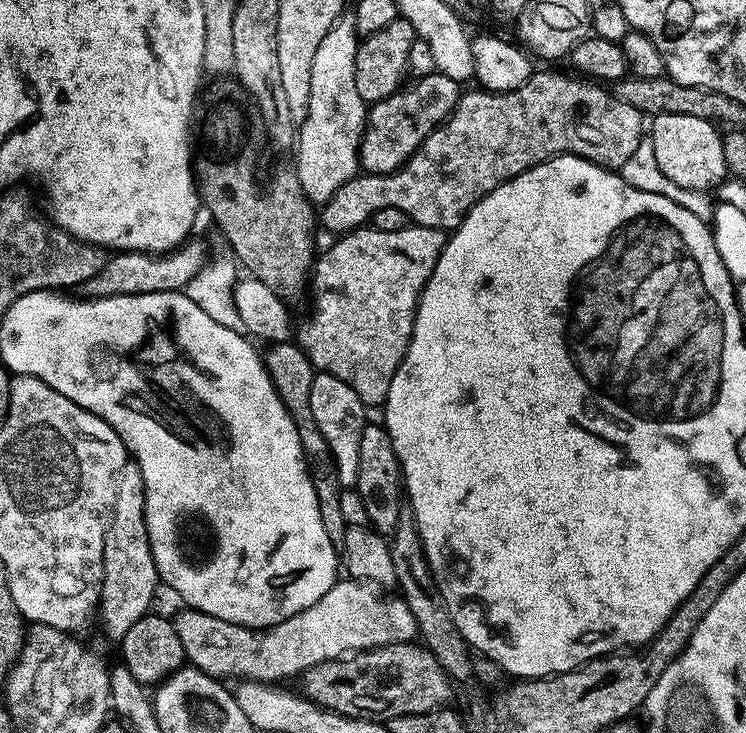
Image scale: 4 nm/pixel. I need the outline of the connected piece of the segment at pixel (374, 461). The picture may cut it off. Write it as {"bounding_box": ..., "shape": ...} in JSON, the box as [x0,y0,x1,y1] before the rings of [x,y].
{"bounding_box":[354,422,406,534],"shape":[[[368,422],[364,425],[362,442],[358,445],[358,478],[354,491],[362,498],[362,506],[366,506],[369,525],[381,534],[391,534],[398,526],[400,517],[405,515],[406,489],[394,442],[383,423]]]}

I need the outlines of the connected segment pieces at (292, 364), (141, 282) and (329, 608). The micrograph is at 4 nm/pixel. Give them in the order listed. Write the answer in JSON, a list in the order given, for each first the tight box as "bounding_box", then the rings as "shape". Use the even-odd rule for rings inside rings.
[{"bounding_box":[263,343,349,545],"shape":[[[269,343],[268,352],[263,353],[264,365],[270,374],[270,382],[274,382],[274,390],[278,390],[278,398],[286,406],[294,426],[298,430],[298,438],[302,442],[304,460],[308,463],[308,473],[314,486],[314,494],[318,494],[318,510],[322,518],[322,526],[326,526],[326,534],[330,534],[330,542],[343,545],[349,524],[342,518],[342,498],[340,479],[334,462],[334,454],[330,450],[330,442],[322,438],[322,430],[318,430],[318,422],[314,422],[314,413],[310,410],[310,382],[314,375],[308,355],[299,343]]]},{"bounding_box":[79,238,206,300],"shape":[[[197,238],[189,239],[173,252],[153,254],[150,252],[117,252],[105,263],[104,269],[94,278],[79,284],[81,297],[97,300],[111,296],[137,296],[159,292],[179,292],[198,274],[206,263],[204,244]]]},{"bounding_box":[174,578,417,684],"shape":[[[340,578],[314,606],[306,606],[294,618],[286,618],[286,622],[271,624],[269,628],[247,628],[234,622],[226,622],[222,618],[214,618],[210,614],[200,612],[197,608],[185,607],[184,612],[174,616],[178,642],[182,642],[184,659],[189,665],[217,678],[229,676],[232,682],[257,680],[263,684],[288,682],[288,679],[303,676],[312,666],[322,662],[341,659],[353,652],[365,652],[378,646],[391,644],[407,644],[417,639],[414,614],[410,614],[410,606],[399,595],[383,596],[383,591],[373,585],[351,578]]]}]

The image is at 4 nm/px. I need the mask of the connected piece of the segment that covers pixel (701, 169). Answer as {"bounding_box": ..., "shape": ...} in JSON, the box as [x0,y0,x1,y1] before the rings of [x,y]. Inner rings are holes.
{"bounding_box":[650,114,730,192],"shape":[[[689,114],[653,115],[650,120],[650,139],[658,168],[670,182],[686,190],[708,192],[719,189],[730,173],[724,153],[724,136],[711,120],[691,117]]]}

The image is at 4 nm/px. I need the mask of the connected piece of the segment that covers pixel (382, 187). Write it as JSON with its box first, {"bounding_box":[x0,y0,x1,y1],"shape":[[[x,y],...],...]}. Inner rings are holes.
{"bounding_box":[323,70,645,234],"shape":[[[536,70],[525,84],[509,92],[465,91],[447,120],[425,138],[422,146],[418,146],[418,150],[399,170],[377,176],[357,174],[350,182],[343,184],[323,205],[323,227],[325,224],[335,234],[355,232],[357,228],[367,225],[375,212],[402,210],[413,225],[454,230],[486,194],[530,170],[535,164],[553,160],[556,156],[580,156],[609,170],[620,169],[626,158],[638,150],[638,142],[645,139],[645,117],[634,106],[620,101],[607,87],[588,78],[572,76]]]}

